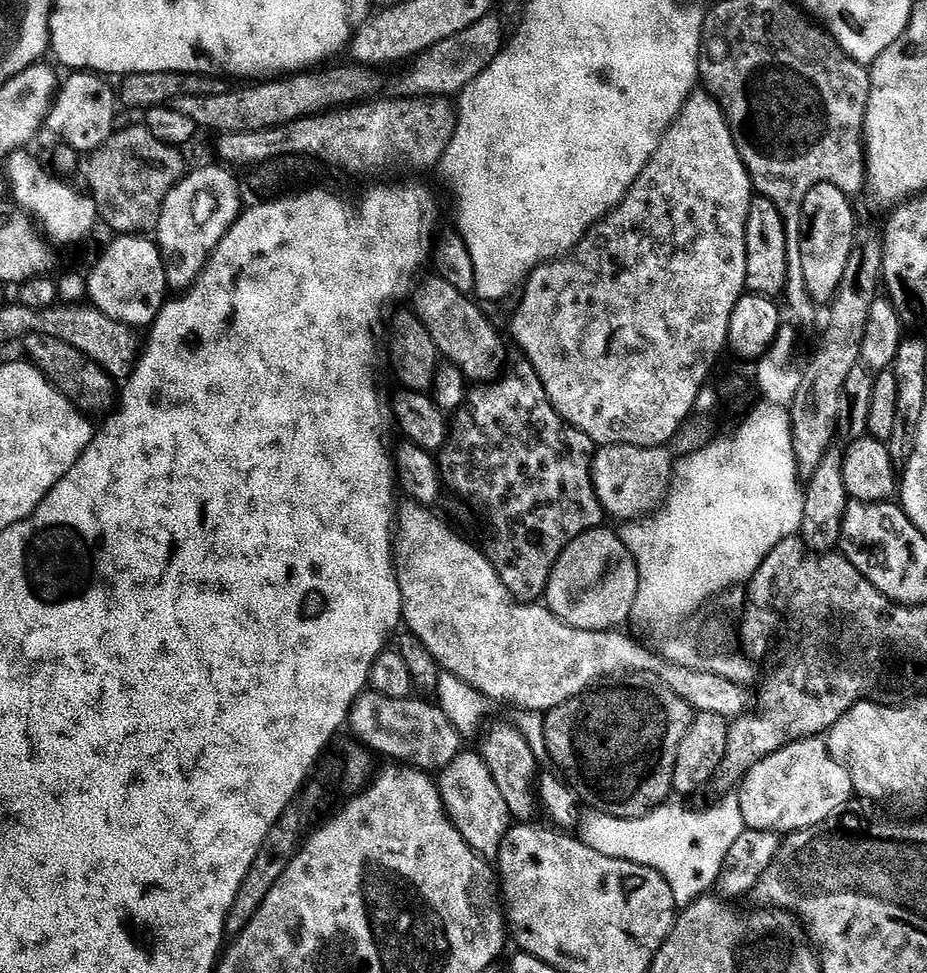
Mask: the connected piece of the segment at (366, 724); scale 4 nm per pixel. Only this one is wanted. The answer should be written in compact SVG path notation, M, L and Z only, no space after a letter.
M366 690L352 704L346 724L360 741L369 745L366 746L371 751L376 750L396 759L393 761L411 764L421 770L442 770L463 749L463 737L443 708L433 701L424 700L427 699L416 696L390 698L389 695Z

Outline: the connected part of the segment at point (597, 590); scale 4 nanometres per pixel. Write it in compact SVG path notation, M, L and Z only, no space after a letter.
M601 526L574 538L574 542L570 542L570 546L562 550L558 562L552 567L550 582L546 586L542 600L549 611L570 627L578 630L610 631L619 629L628 619L633 619L637 594L638 566L630 550L625 546L619 531L611 532L608 526Z

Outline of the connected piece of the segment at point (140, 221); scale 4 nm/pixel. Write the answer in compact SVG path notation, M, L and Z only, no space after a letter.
M137 126L137 128L124 128L121 127L119 130L112 133L111 138L106 141L98 151L91 153L87 157L88 160L88 181L86 182L87 187L91 188L106 188L106 190L112 190L110 196L122 196L126 194L126 200L128 200L128 194L134 192L134 198L136 198L136 220L134 220L134 230L137 234L148 234L155 229L156 224L160 221L160 211L162 210L164 203L166 202L167 195L170 194L176 186L178 186L181 179L186 175L186 167L184 168L184 152L178 148L171 148L166 142L158 142L158 138L154 138L154 134L150 134L150 130L143 126Z

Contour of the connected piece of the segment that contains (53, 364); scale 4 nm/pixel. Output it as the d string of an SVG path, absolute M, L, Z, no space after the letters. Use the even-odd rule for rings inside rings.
M32 333L22 340L22 345L28 351L27 359L36 367L44 371L44 375L85 413L92 412L107 413L113 407L118 396L118 388L114 380L100 364L96 364L82 350L68 345L60 338L48 337L44 333ZM112 404L112 405L111 405ZM109 407L109 408L108 408ZM108 408L108 409L107 409Z

